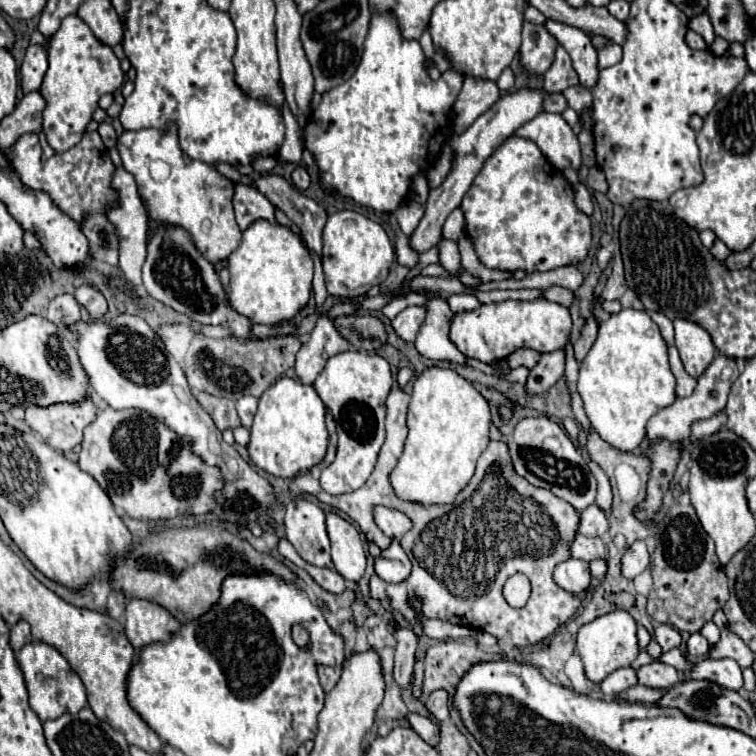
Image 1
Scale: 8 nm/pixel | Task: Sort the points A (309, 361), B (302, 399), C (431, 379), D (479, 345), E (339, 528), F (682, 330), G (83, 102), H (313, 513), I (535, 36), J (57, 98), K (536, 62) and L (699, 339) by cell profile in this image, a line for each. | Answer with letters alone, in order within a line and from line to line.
A
B
C
D
E
F L
G J
H
I K

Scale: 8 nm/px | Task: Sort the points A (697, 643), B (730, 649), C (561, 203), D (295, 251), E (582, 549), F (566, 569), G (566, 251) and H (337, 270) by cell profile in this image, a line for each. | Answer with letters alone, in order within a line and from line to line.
A
B
C G
D
E
F
H

